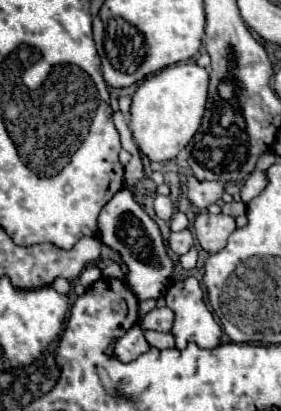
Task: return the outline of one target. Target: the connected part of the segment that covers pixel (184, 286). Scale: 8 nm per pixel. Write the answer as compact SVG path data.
M189 276L185 280L173 282L165 294L165 302L167 306L175 312L175 322L173 322L173 330L171 334L175 336L175 346L179 350L183 350L189 342L195 342L201 348L215 348L221 342L221 326L217 324L217 320L213 318L213 314L207 310L205 302L203 302L203 290L199 286L199 280L195 276Z

